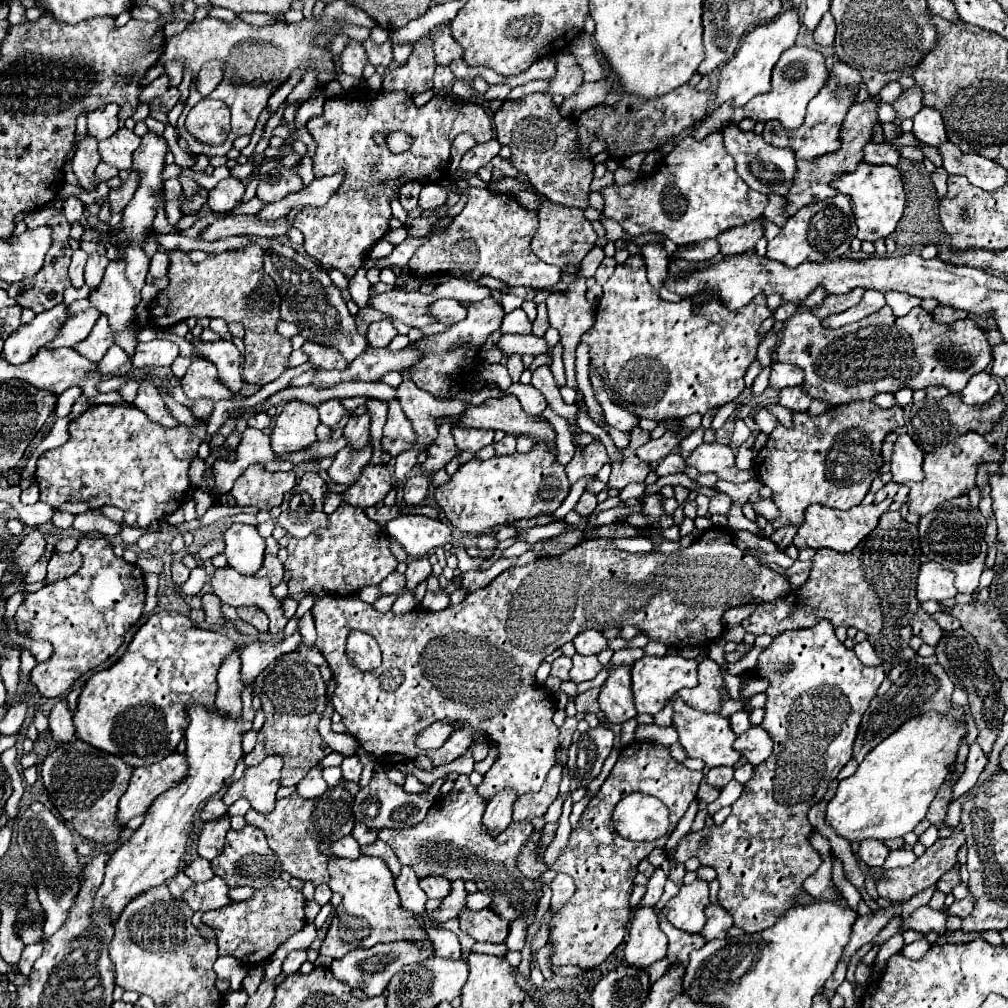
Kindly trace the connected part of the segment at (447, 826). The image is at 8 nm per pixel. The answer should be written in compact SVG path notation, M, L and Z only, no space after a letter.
M460 775L454 781L454 789L446 797L436 799L422 823L404 829L382 829L378 837L394 849L400 865L412 867L420 879L444 875L448 881L476 881L478 891L492 897L490 909L504 921L512 923L516 917L528 917L536 911L536 881L528 881L518 869L520 849L534 833L534 827L530 821L512 821L504 833L490 837L482 825L484 805L486 803L478 797L476 787L470 785L468 775Z

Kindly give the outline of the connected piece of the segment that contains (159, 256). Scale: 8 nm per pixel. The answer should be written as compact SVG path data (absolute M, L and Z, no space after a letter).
M157 252L151 258L149 273L154 278L161 278L167 275L168 267L169 259L167 254L164 252Z

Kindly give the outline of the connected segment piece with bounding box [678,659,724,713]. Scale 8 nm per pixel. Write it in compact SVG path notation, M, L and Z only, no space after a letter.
M704 659L698 665L698 685L692 689L680 689L678 695L682 697L682 701L692 705L694 709L716 713L722 703L718 695L718 689L722 687L722 683L724 679L718 663L714 663L712 659Z

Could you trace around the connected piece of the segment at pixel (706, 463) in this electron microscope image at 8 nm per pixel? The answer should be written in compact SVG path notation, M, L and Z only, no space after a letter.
M702 443L696 447L690 457L686 459L686 465L696 467L700 473L716 473L724 481L732 483L744 483L750 479L748 471L738 471L734 465L734 449L730 445L722 443Z

